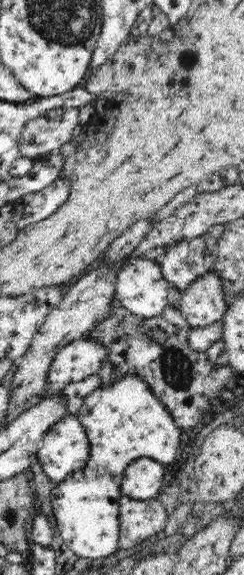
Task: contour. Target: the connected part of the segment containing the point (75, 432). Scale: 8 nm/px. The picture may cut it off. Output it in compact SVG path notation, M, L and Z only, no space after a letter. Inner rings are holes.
M68 412L57 420L41 438L36 456L44 473L55 483L90 465L89 439L78 415Z

